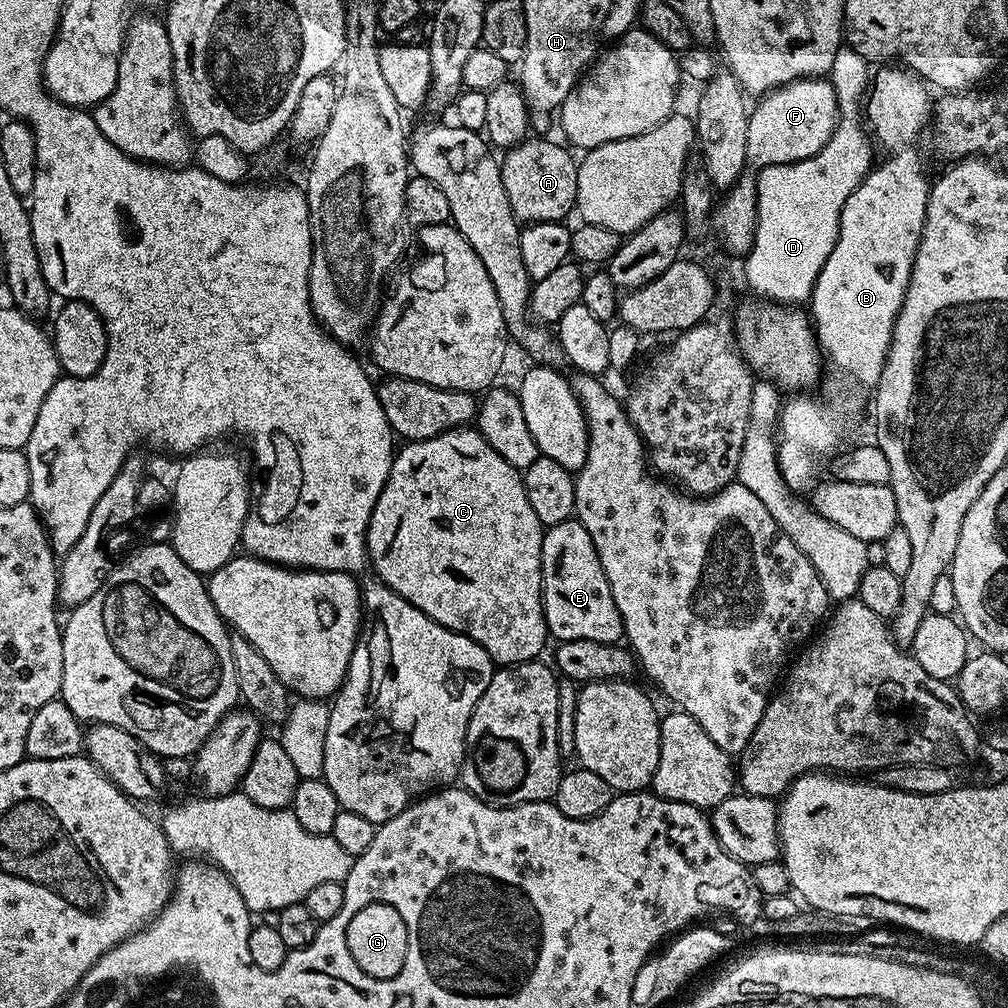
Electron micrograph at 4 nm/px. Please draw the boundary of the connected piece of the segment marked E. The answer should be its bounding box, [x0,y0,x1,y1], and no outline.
[542,518,624,644]

